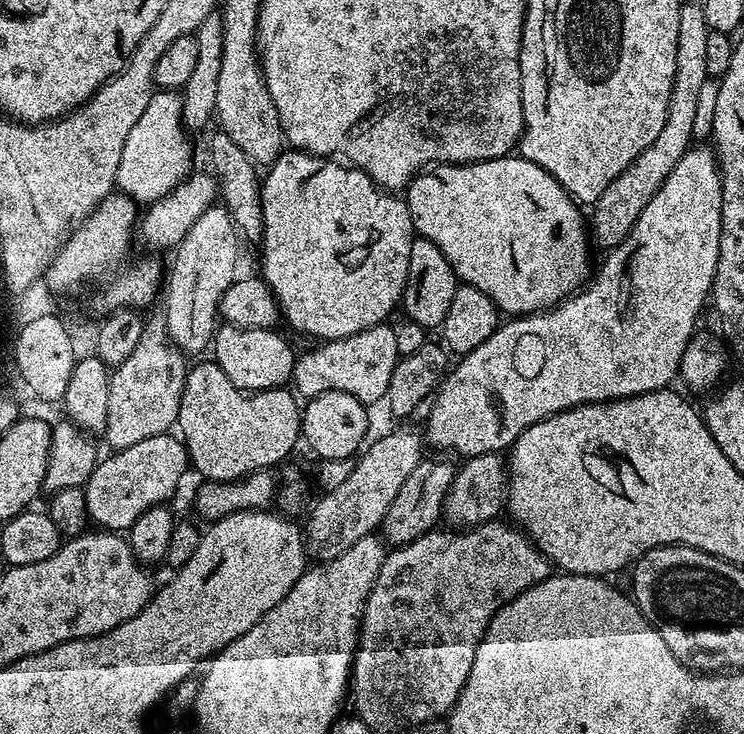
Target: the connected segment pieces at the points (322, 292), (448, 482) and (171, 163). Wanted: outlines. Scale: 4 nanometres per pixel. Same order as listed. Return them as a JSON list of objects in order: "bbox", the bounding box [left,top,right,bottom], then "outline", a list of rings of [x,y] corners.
[{"bbox":[259,150,414,341],"outline":[[[285,150],[280,157],[263,173],[260,185],[260,201],[262,202],[262,222],[264,223],[264,238],[259,245],[260,269],[259,275],[268,284],[269,290],[274,294],[280,306],[283,323],[289,324],[296,332],[305,332],[308,336],[317,336],[317,341],[337,340],[346,338],[350,334],[358,334],[362,330],[372,328],[376,324],[383,324],[389,319],[392,311],[397,311],[404,295],[406,274],[410,266],[410,246],[414,239],[414,229],[410,210],[399,195],[385,190],[368,177],[362,169],[355,166],[345,166],[341,161],[327,156],[315,156],[309,152]]]},{"bbox":[382,459,458,546],"outline":[[[421,459],[420,464],[410,470],[410,478],[402,482],[394,502],[390,502],[390,510],[386,510],[382,525],[383,539],[389,545],[399,546],[414,542],[414,538],[422,538],[422,534],[433,531],[439,525],[436,523],[441,523],[444,499],[456,478],[458,468],[448,461],[451,459],[436,459],[440,460]]]},{"bbox":[116,90,193,202],"outline":[[[172,90],[153,91],[146,111],[142,113],[142,118],[138,118],[134,130],[130,130],[126,146],[122,146],[122,162],[118,162],[116,188],[137,202],[160,200],[170,194],[170,190],[187,180],[193,171],[192,148],[188,145],[187,135],[189,133],[184,127],[179,95]]]}]

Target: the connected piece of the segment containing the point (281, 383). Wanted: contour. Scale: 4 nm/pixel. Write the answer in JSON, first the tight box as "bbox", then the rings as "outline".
{"bbox":[214,323,297,392],"outline":[[[221,323],[214,333],[214,362],[243,392],[265,392],[271,388],[283,388],[291,381],[297,353],[271,328],[246,330],[233,324]]]}

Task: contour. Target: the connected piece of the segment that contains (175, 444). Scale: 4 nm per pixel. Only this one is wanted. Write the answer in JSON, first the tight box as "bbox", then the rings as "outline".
{"bbox":[83,434,190,534],"outline":[[[172,434],[145,438],[144,441],[137,442],[135,446],[122,448],[108,455],[112,456],[106,457],[105,460],[103,457],[90,474],[88,483],[83,485],[84,510],[88,513],[89,521],[97,529],[117,534],[132,528],[134,522],[138,522],[138,518],[142,518],[142,514],[146,514],[146,510],[167,505],[168,499],[175,494],[176,487],[179,486],[180,479],[184,476],[184,471],[189,471],[190,468],[184,441]]]}

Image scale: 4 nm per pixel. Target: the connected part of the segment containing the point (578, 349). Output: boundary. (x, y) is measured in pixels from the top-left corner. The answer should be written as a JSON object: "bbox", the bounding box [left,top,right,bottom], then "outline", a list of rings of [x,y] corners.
{"bbox":[426,146,722,458],"outline":[[[693,146],[686,154],[682,154],[678,166],[674,166],[674,170],[670,170],[670,174],[666,178],[666,182],[662,182],[658,194],[654,194],[654,198],[650,198],[650,202],[646,202],[646,210],[642,210],[642,214],[638,218],[638,222],[634,222],[630,234],[617,248],[611,249],[605,255],[608,257],[605,258],[604,265],[597,272],[595,269],[594,275],[583,290],[569,296],[567,300],[560,301],[546,312],[533,312],[531,316],[512,318],[501,323],[496,332],[490,334],[490,338],[486,338],[486,342],[482,342],[482,346],[478,346],[478,350],[467,352],[466,355],[455,361],[454,367],[441,380],[439,388],[431,397],[434,402],[434,410],[426,425],[426,431],[428,431],[428,436],[426,432],[427,447],[429,444],[430,447],[437,448],[440,451],[437,453],[440,454],[457,452],[460,458],[477,456],[487,452],[503,453],[505,450],[511,449],[512,443],[516,441],[518,434],[522,434],[522,430],[534,426],[534,422],[547,420],[549,416],[554,416],[558,412],[567,412],[570,408],[577,408],[579,404],[600,404],[603,400],[621,400],[627,396],[637,396],[659,388],[669,387],[673,383],[671,380],[677,379],[684,351],[687,350],[688,343],[692,341],[693,335],[697,331],[696,319],[699,318],[704,304],[706,308],[710,300],[714,274],[718,266],[721,230],[722,182],[720,181],[720,166],[716,159],[716,153],[711,147]]]}

